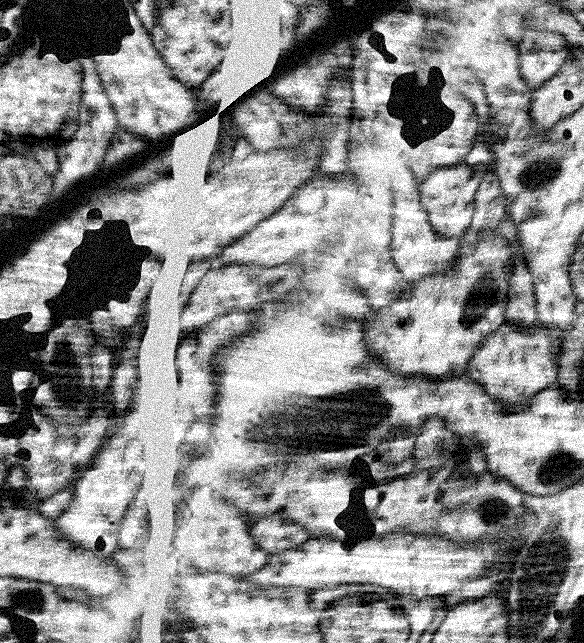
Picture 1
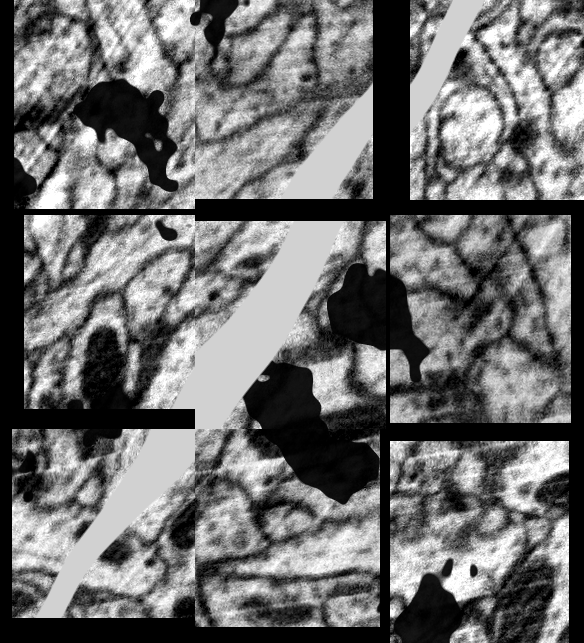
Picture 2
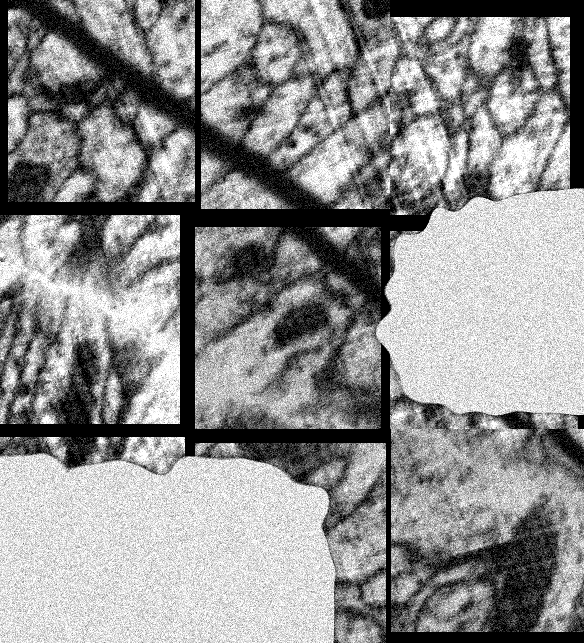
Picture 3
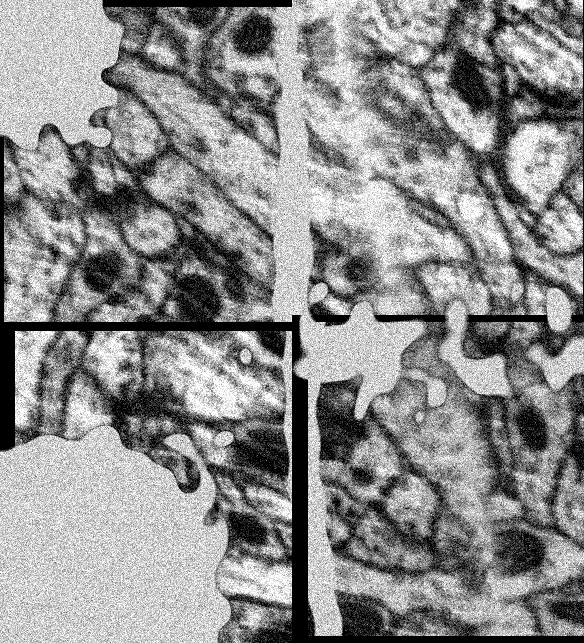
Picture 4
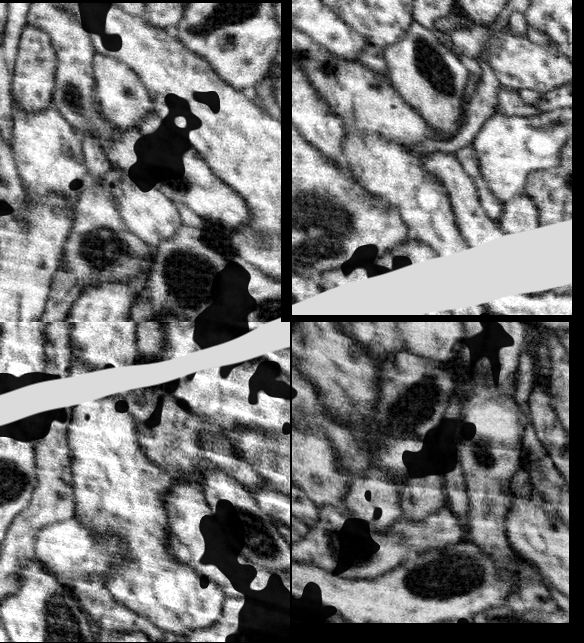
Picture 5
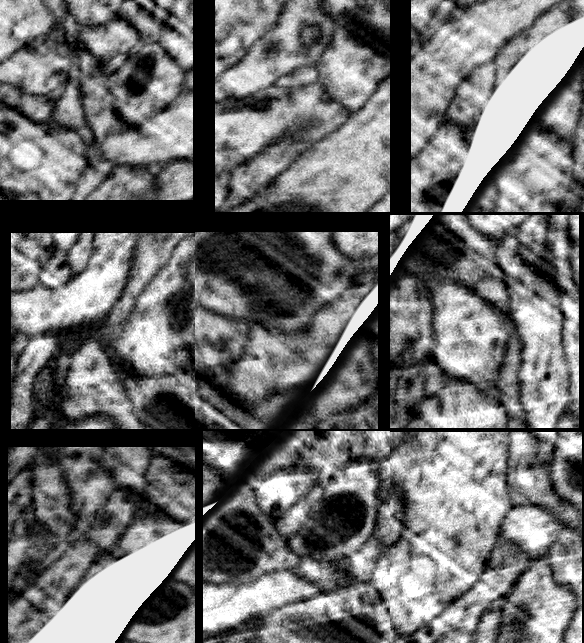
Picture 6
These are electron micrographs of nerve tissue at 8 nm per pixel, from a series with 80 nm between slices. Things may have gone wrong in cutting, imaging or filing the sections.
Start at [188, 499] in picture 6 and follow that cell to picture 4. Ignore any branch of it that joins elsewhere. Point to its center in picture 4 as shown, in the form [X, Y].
[412, 503]

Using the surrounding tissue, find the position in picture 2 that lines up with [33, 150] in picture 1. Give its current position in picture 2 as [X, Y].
[37, 126]

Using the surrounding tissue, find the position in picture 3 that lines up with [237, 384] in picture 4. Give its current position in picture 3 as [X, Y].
[361, 361]

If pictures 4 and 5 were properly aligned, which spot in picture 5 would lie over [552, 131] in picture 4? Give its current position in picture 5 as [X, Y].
[518, 129]

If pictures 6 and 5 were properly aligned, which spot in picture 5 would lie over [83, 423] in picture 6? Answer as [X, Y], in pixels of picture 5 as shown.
[499, 405]

